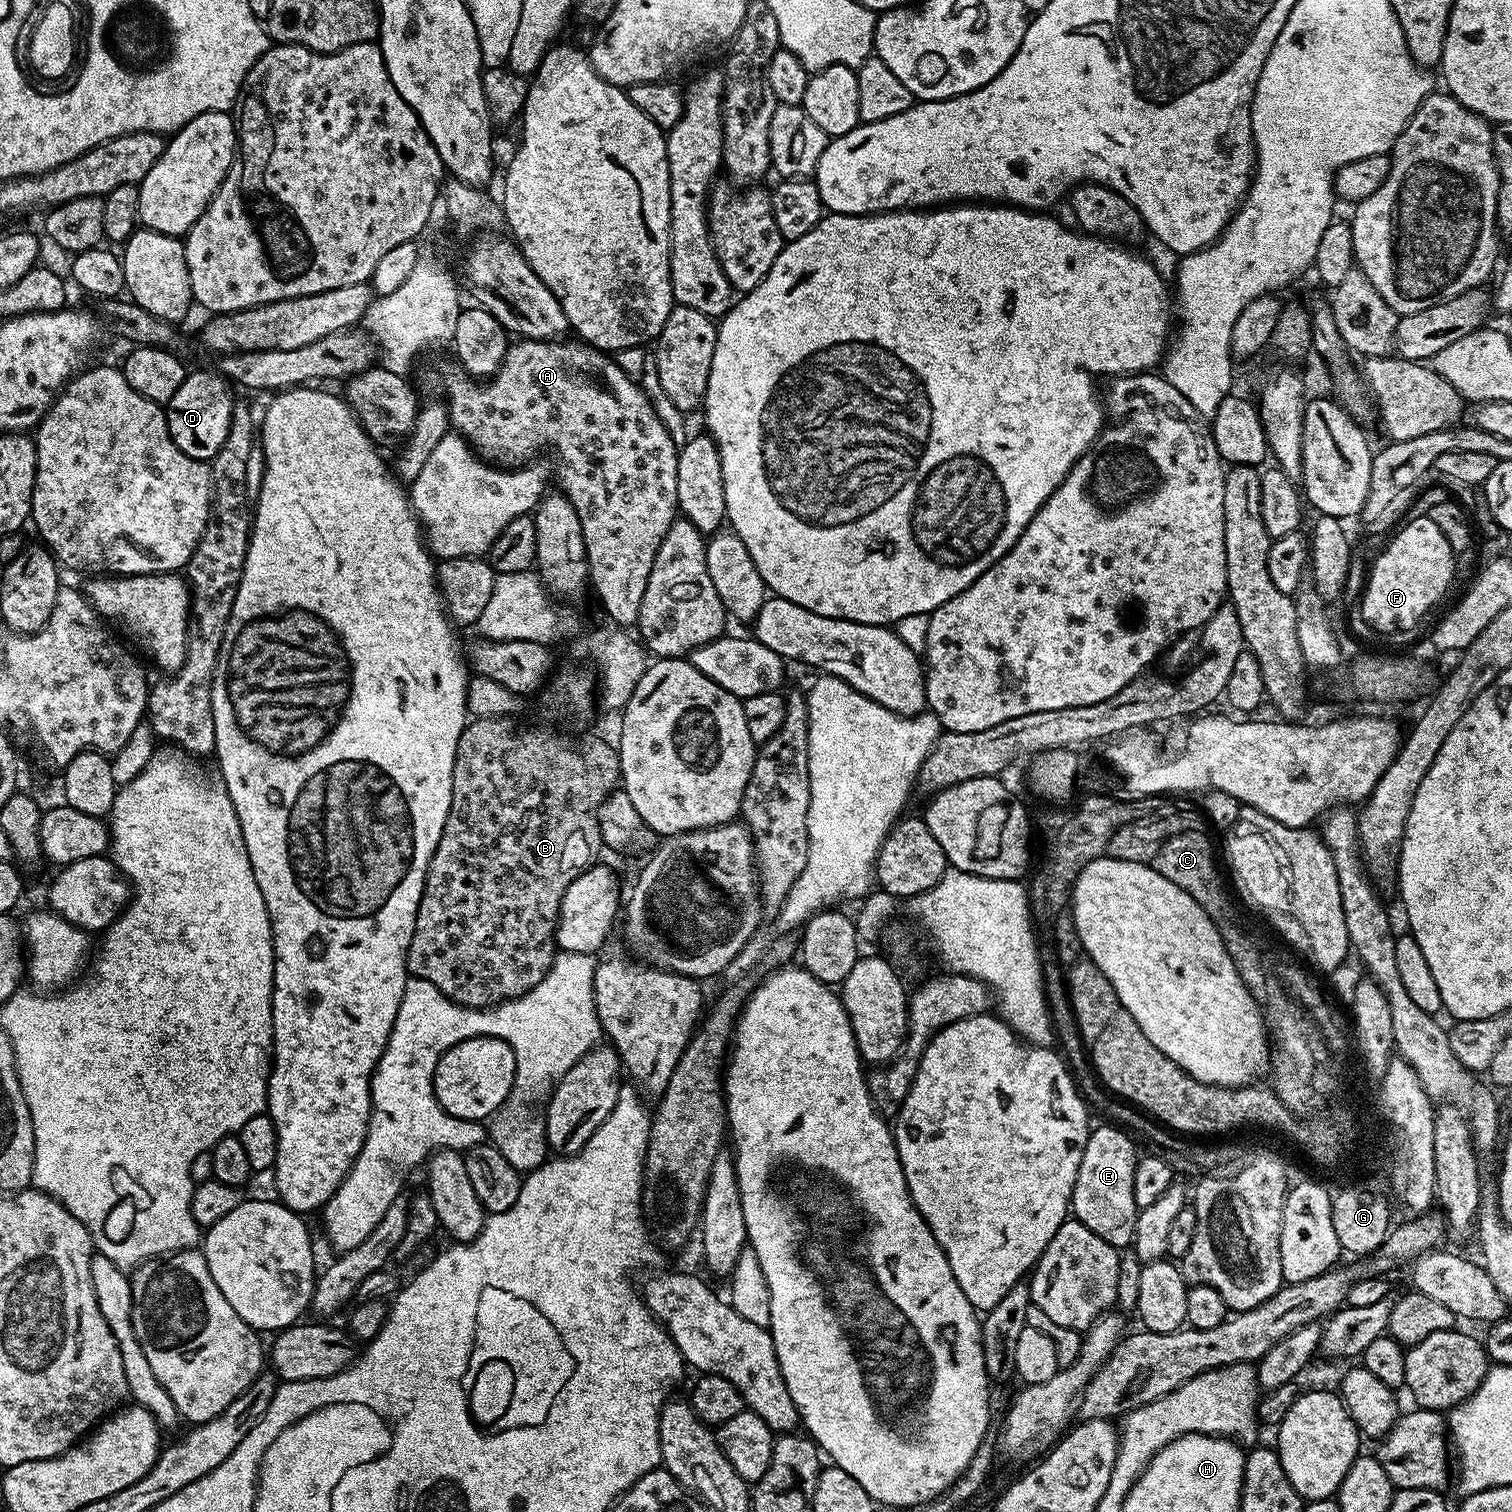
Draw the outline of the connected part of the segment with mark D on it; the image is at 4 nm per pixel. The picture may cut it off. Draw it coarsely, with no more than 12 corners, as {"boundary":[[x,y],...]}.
{"boundary":[[215,370],[189,371],[166,406],[170,438],[210,462],[234,397]]}

